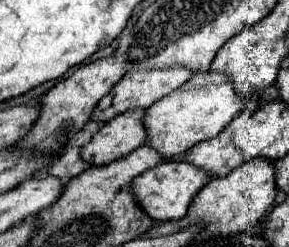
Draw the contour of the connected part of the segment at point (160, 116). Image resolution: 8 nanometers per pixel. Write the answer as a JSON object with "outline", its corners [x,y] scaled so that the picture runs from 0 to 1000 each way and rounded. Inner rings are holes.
{"outline":[[[737,287],[682,296],[647,336],[633,336],[612,368],[550,401],[543,417],[529,417],[529,433],[502,449],[495,474],[502,530],[509,530],[502,587],[529,587],[529,603],[564,644],[599,644],[606,628],[633,628],[640,611],[654,611],[668,587],[744,555],[841,441],[855,433],[889,441],[889,409],[896,409],[889,377],[875,377],[875,393],[834,401],[813,377],[792,320],[765,296],[737,296]]]}

